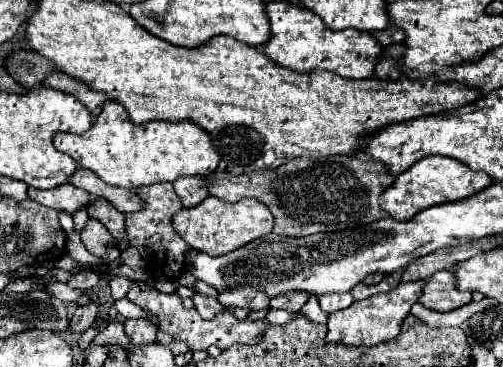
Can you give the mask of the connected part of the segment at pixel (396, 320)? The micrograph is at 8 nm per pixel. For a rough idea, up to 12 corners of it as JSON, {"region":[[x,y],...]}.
{"region":[[423,283],[329,315],[329,343],[379,345],[399,335]]}

